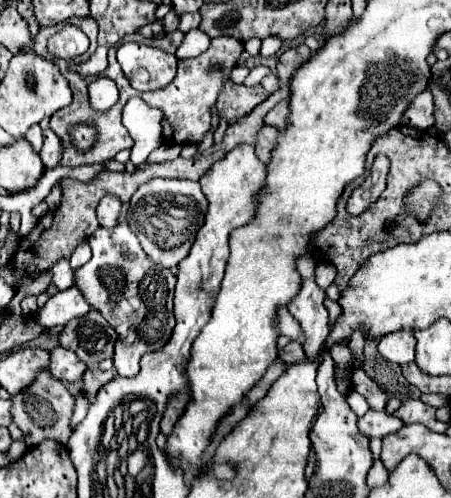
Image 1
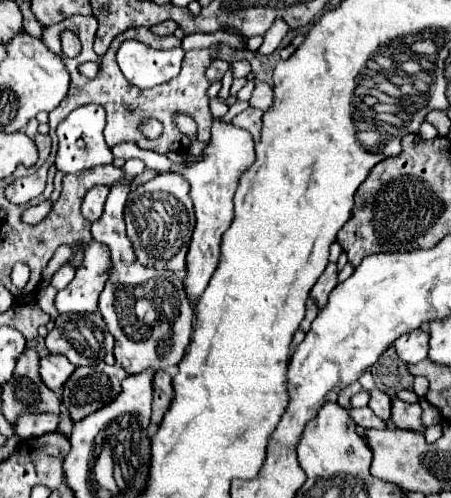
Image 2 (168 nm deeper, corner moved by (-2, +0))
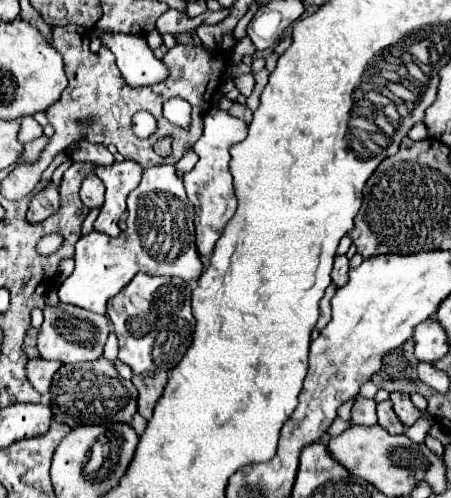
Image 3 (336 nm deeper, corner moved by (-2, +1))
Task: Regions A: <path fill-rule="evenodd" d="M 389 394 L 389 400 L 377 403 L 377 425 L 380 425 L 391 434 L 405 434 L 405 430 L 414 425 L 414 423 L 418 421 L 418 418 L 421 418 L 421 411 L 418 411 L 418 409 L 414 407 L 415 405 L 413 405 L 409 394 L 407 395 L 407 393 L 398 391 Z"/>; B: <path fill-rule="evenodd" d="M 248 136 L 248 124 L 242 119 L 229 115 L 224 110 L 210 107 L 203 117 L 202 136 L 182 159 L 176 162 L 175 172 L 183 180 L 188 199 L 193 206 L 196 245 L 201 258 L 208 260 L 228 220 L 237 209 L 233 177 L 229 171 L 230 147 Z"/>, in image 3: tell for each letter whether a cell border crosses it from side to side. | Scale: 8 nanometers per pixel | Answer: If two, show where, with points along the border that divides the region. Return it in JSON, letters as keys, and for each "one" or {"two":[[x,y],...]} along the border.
{"A":{"two":[[389,399],[393,411],[407,427]]},"B":{"two":[[191,147],[198,158],[193,166],[183,175],[183,179]]}}

